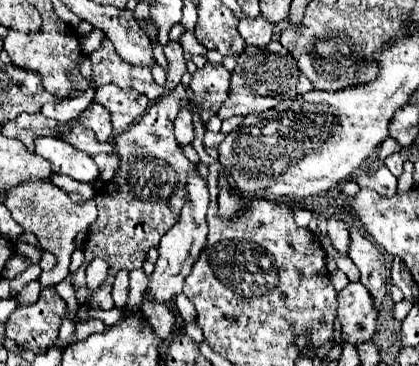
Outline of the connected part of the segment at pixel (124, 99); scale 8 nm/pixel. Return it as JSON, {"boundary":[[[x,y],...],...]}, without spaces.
{"boundary":[[[114,84],[96,90],[96,102],[112,112],[114,134],[126,132],[148,108],[148,98],[132,88],[118,88]]]}

